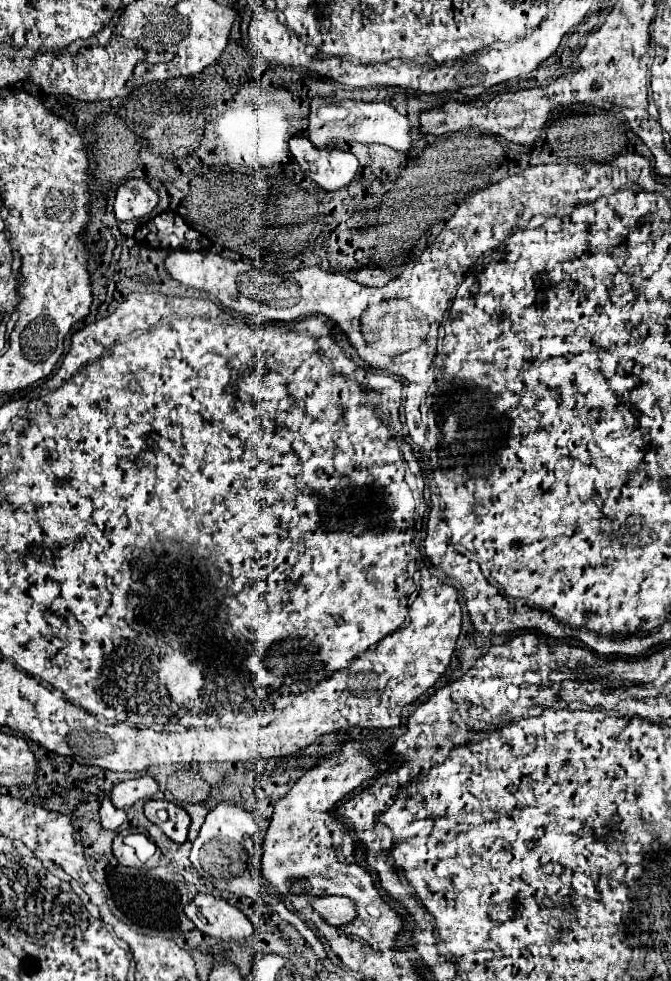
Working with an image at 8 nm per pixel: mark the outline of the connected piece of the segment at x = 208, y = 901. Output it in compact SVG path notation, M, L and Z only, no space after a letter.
M197 894L185 906L185 914L203 934L213 938L247 940L253 936L253 924L239 908L209 894Z

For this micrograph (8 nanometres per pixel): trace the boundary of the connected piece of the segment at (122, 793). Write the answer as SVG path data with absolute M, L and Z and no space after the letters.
M151 776L133 778L133 780L127 780L127 782L121 782L121 784L117 784L113 788L111 802L117 808L123 808L125 810L125 808L133 806L139 800L153 798L157 794L157 790L159 790L159 786L157 786L157 782Z

